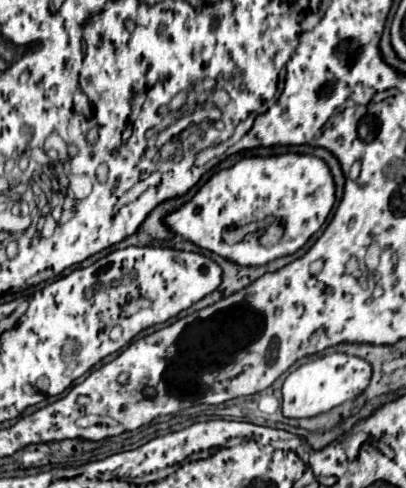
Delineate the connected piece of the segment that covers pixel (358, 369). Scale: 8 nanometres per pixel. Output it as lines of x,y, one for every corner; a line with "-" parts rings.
330,354
318,360
306,362
294,372
290,372
290,376
284,380
282,412
286,418
312,418
312,416
324,414
344,404
346,400
354,400
356,396
360,396
360,392
364,392
364,388
370,382
370,374
372,374
372,368
366,360
348,356
348,354

